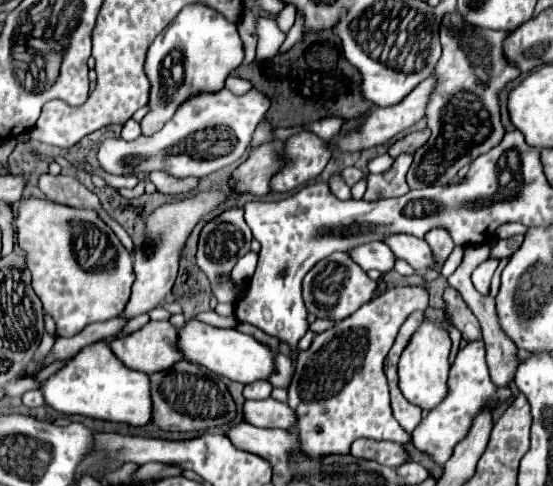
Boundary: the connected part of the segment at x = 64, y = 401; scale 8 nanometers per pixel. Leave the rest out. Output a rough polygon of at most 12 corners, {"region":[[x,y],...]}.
{"region":[[104,342],[44,382],[46,404],[130,426],[152,422],[150,376]]}

